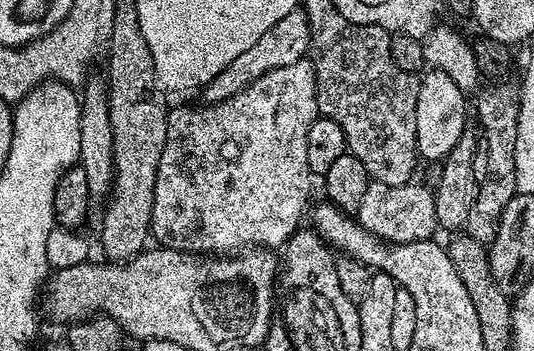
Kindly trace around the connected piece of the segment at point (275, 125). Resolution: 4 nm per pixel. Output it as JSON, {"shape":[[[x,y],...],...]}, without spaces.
{"shape":[[[307,60],[285,64],[284,67],[265,72],[260,78],[253,80],[251,86],[246,86],[244,90],[237,92],[232,98],[226,98],[224,102],[203,104],[203,107],[172,105],[167,112],[167,147],[161,152],[155,181],[155,199],[150,228],[154,241],[156,238],[159,241],[156,243],[172,250],[214,252],[219,256],[226,255],[228,252],[239,252],[244,248],[282,247],[287,239],[300,229],[302,222],[299,221],[303,218],[303,209],[311,198],[311,190],[307,185],[313,181],[313,175],[309,168],[309,156],[305,153],[305,140],[309,140],[309,128],[318,117],[320,113],[317,80],[312,63]]]}

